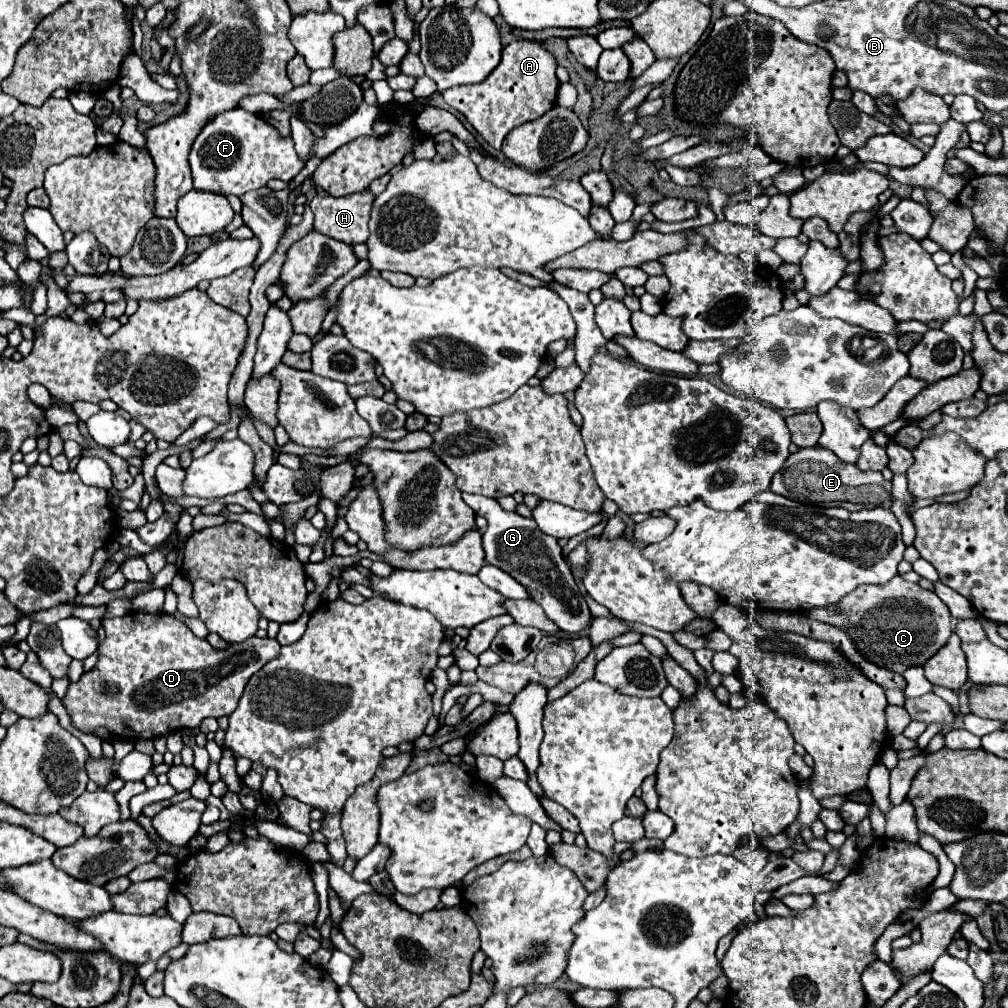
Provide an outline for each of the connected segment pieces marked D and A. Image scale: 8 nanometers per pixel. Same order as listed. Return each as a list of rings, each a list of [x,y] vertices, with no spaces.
[[[128,613],[124,617],[104,619],[104,653],[100,653],[94,669],[86,671],[76,683],[70,683],[62,703],[72,725],[82,733],[96,735],[98,727],[122,739],[154,739],[186,727],[198,727],[206,717],[230,715],[242,697],[246,681],[280,653],[280,643],[270,637],[250,637],[224,651],[210,647],[206,639],[198,639],[188,627],[166,613]]]
[[[518,39],[502,49],[502,61],[486,81],[452,87],[444,91],[442,97],[450,107],[458,109],[494,149],[500,149],[514,127],[544,115],[556,105],[556,67],[558,59],[544,43]]]

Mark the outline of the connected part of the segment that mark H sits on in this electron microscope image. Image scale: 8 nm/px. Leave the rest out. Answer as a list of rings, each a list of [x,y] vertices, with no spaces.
[[[370,191],[346,197],[320,197],[310,201],[316,231],[348,245],[366,243],[374,195]]]

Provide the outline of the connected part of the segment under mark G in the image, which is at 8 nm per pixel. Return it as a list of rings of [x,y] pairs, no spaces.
[[[462,493],[462,499],[466,505],[474,509],[476,515],[482,515],[488,521],[488,527],[482,537],[486,561],[490,565],[500,567],[516,581],[520,581],[528,589],[530,599],[542,605],[546,615],[560,629],[570,633],[582,631],[590,621],[590,609],[574,581],[570,565],[562,555],[562,547],[558,545],[558,539],[542,533],[536,521],[522,517],[516,511],[504,511],[496,499],[484,495],[472,495],[472,493]]]

